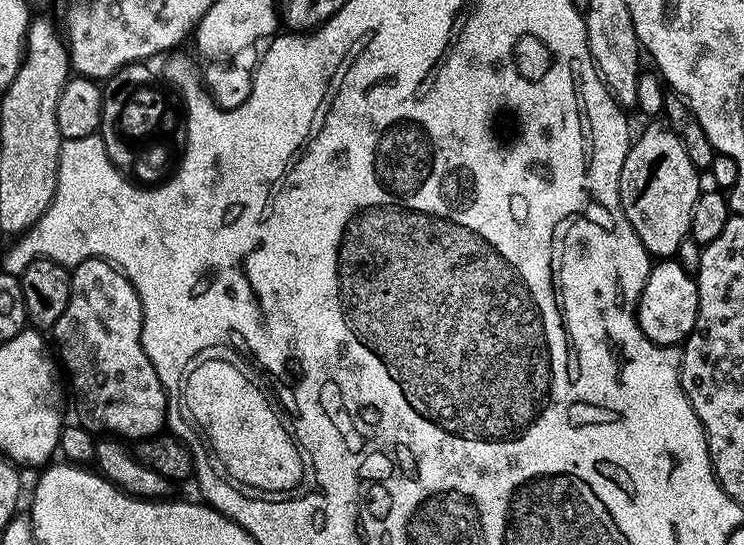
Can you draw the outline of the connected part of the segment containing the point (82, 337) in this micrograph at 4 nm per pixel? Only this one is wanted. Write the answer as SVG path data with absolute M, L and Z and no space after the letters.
M83 260L71 273L70 302L66 302L62 318L50 329L50 340L67 379L68 376L72 379L70 396L76 399L79 423L93 434L105 432L132 442L161 435L168 422L168 394L140 341L144 333L144 311L134 286L109 260Z

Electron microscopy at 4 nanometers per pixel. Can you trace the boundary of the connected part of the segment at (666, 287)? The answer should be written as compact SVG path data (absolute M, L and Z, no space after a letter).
M664 258L651 265L644 289L640 291L636 321L640 323L640 329L648 340L653 340L661 346L676 346L687 340L692 333L699 305L695 279L676 258Z

